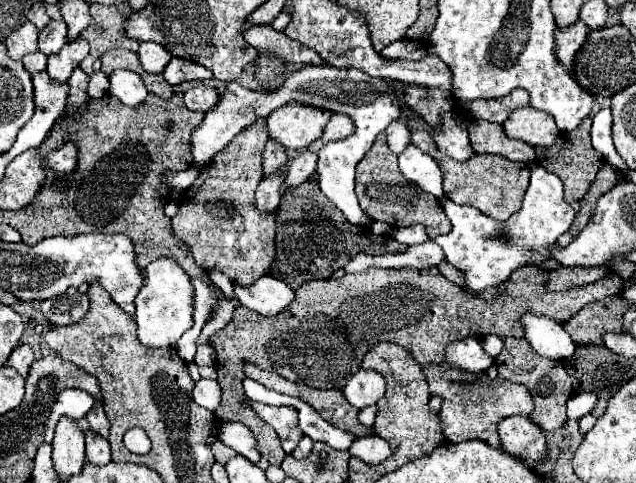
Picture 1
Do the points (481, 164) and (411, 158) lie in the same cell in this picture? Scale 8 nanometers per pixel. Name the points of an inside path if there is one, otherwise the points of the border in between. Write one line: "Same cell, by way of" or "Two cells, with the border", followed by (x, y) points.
Two cells, with the border (412, 145), (419, 147), (424, 153), (428, 153), (439, 163), (442, 177), (444, 178), (445, 199)

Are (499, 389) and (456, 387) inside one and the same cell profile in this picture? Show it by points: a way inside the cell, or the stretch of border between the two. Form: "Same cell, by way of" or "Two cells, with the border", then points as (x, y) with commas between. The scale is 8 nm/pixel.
Same cell, by way of (478, 389)

